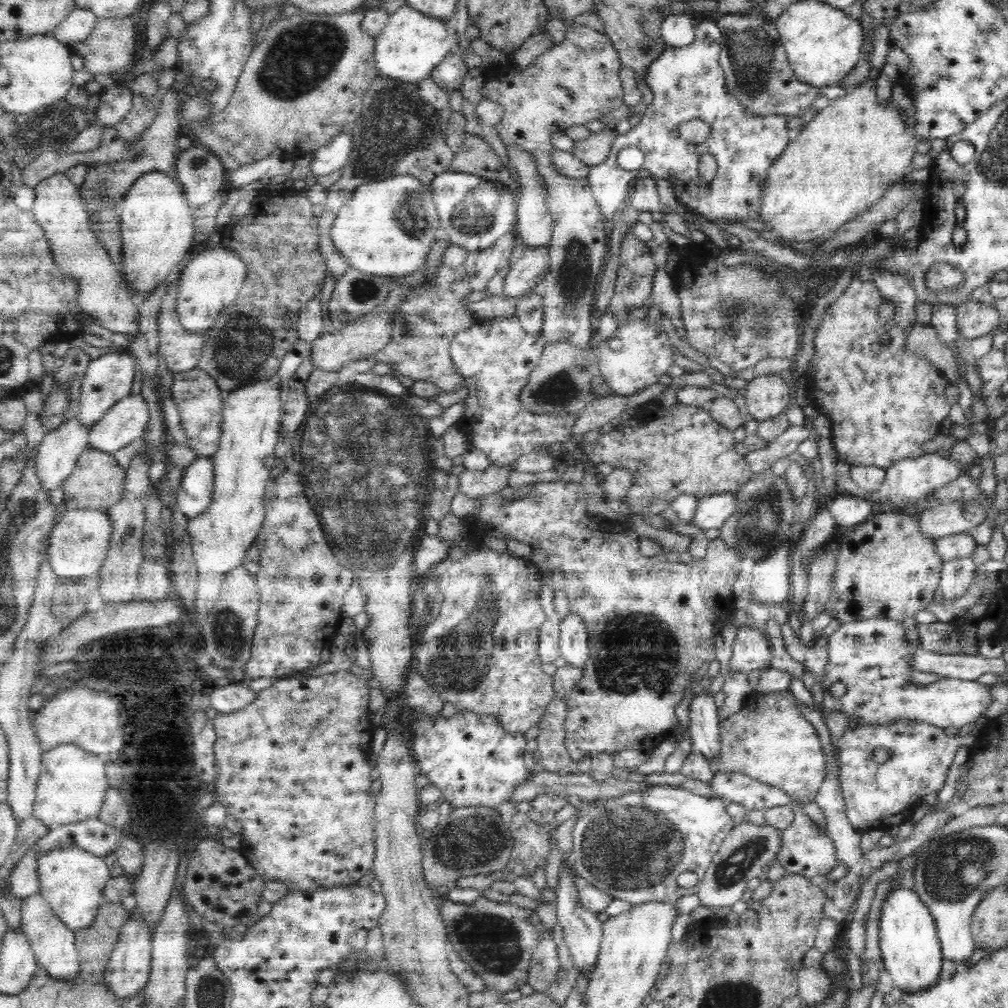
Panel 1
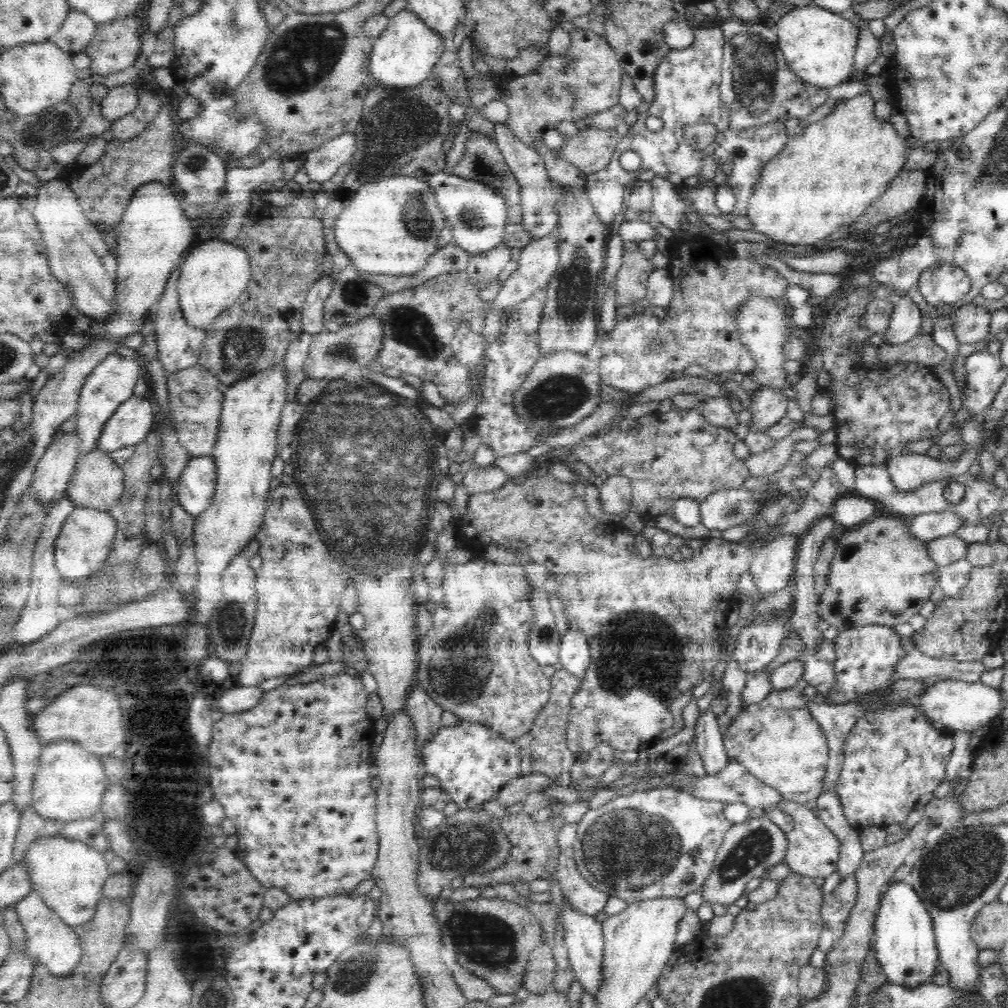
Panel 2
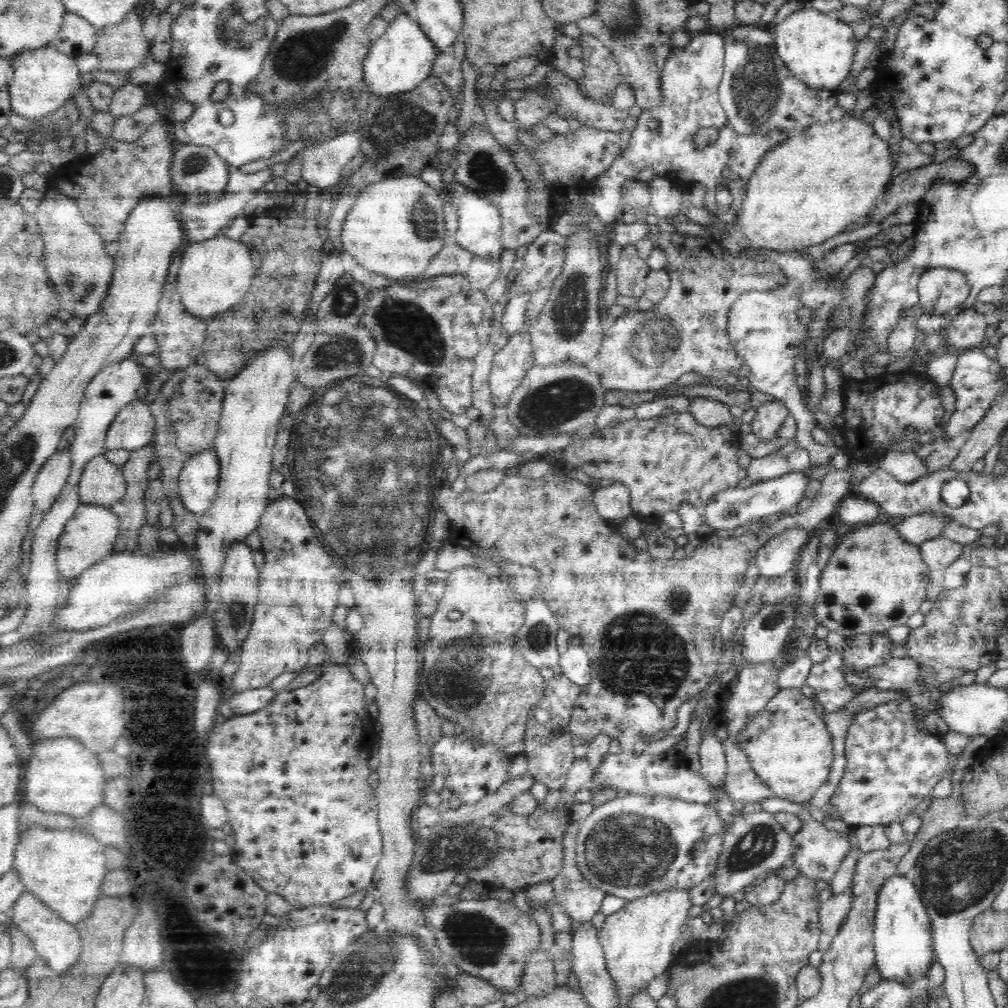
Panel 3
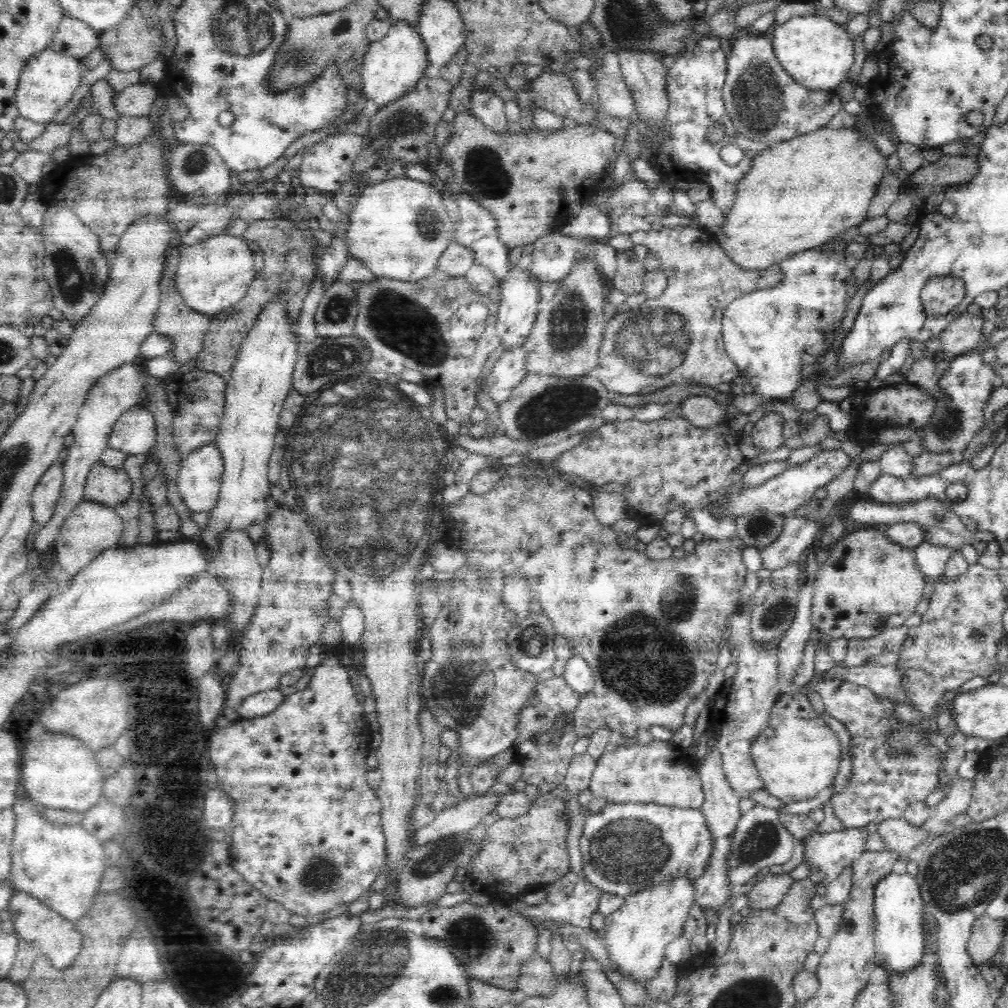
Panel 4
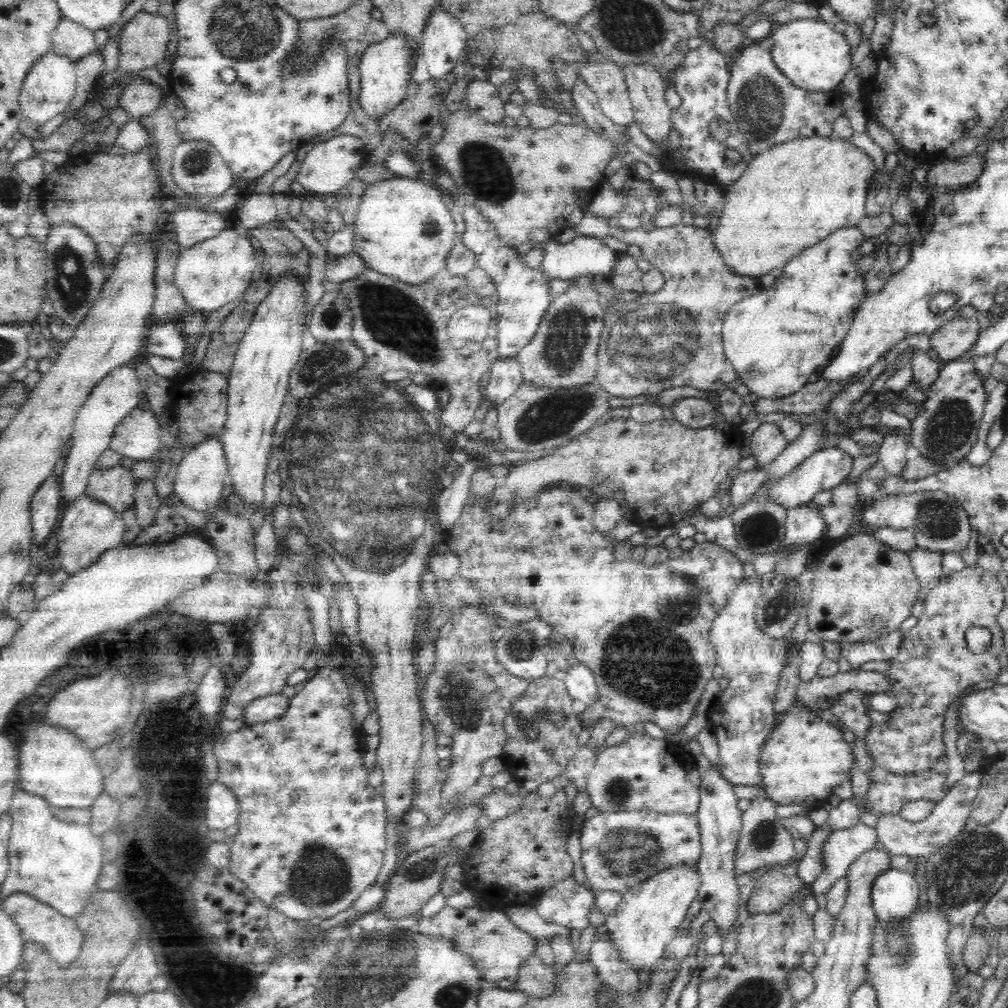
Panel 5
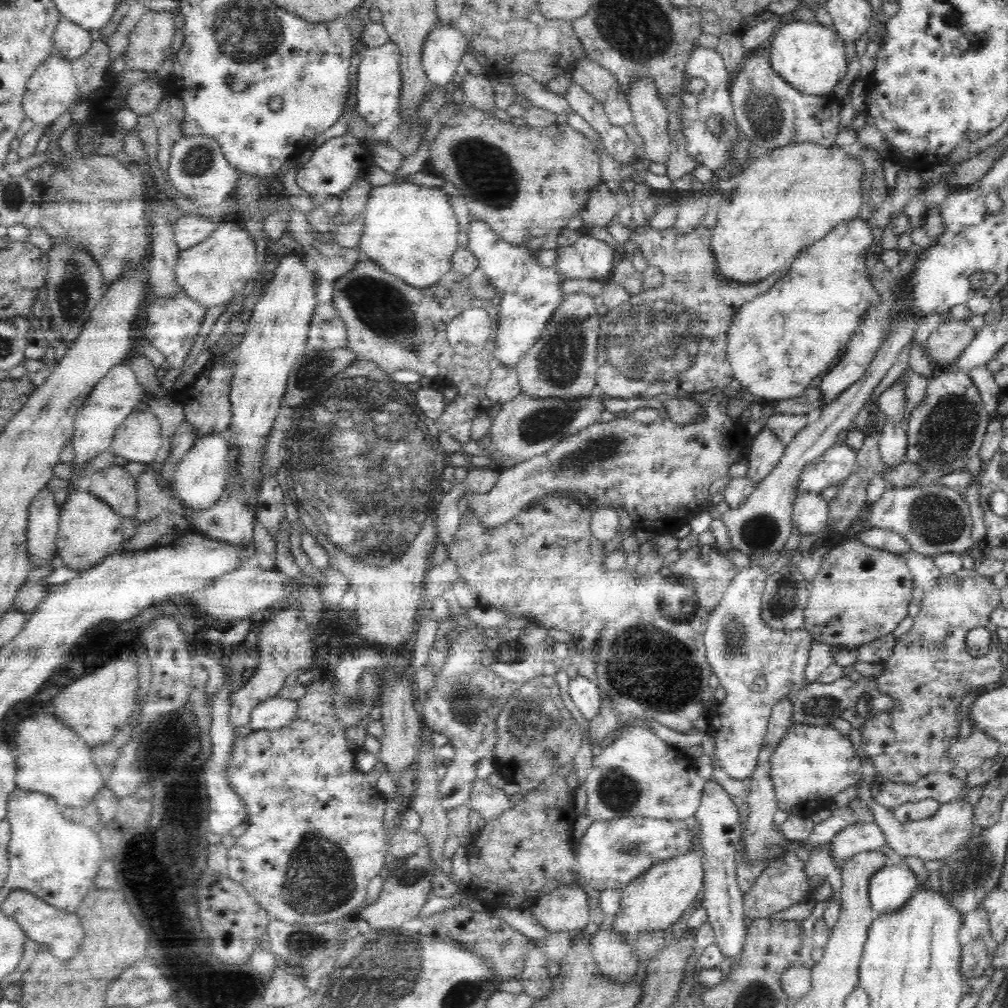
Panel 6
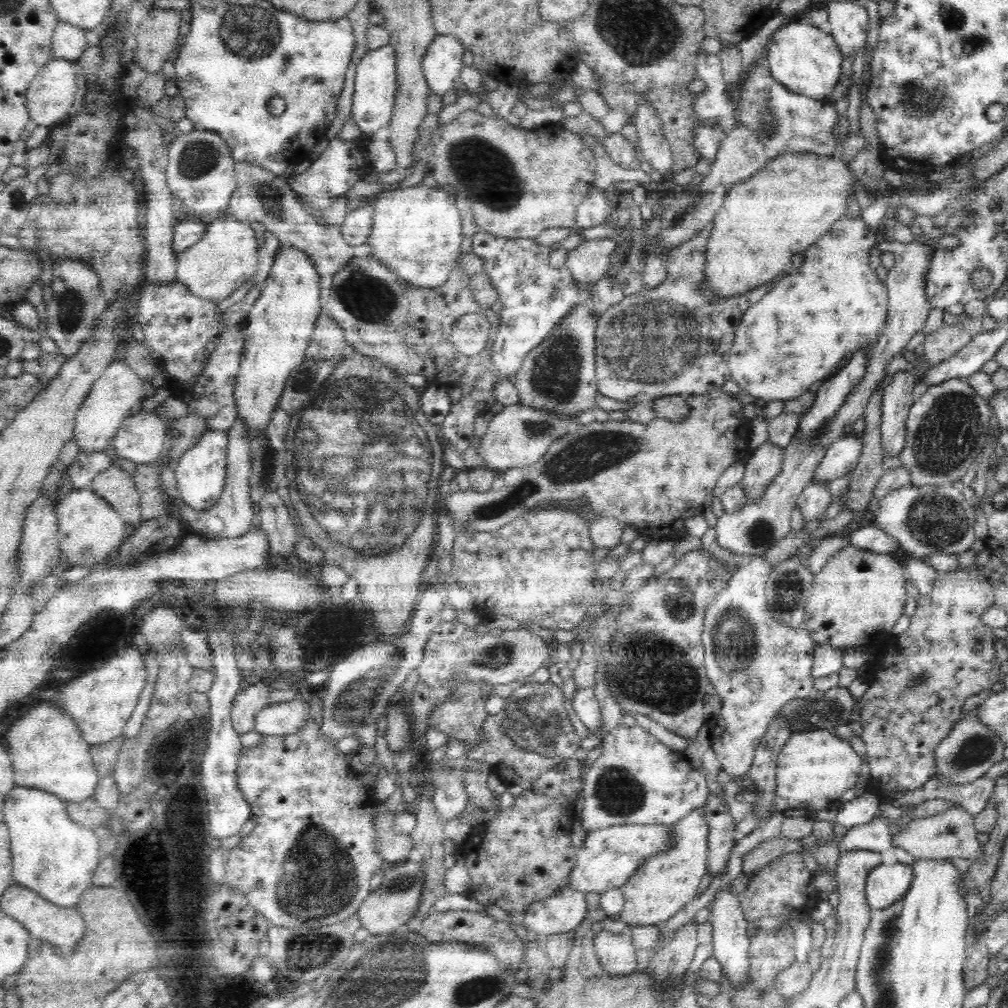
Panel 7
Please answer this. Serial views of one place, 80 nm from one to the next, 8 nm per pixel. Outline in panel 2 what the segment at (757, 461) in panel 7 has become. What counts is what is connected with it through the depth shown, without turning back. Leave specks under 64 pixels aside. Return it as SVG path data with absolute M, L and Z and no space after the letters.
M761 387L751 396L748 410L752 414L751 429L765 432L780 418L786 417L788 399L780 389Z

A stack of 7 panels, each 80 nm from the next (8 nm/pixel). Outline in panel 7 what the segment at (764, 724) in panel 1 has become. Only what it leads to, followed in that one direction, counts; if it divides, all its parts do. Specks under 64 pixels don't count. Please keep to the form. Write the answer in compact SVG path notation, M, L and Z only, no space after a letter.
M828 730L792 735L778 756L776 776L776 812L786 814L790 806L804 806L810 800L838 800L848 789L856 786L862 770L862 758L854 752L850 740L841 740Z

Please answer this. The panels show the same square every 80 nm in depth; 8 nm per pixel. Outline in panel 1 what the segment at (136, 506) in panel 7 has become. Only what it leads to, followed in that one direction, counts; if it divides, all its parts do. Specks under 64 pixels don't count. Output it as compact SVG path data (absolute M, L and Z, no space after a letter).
M88 448L78 457L72 474L62 482L63 504L67 510L96 509L104 510L122 498L125 483L125 469L122 468L112 453Z

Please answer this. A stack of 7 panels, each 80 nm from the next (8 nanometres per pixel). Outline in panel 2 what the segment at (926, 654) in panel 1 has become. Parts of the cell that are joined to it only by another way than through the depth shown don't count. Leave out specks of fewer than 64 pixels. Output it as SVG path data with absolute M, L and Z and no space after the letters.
M912 649L895 666L894 680L921 680L924 689L944 679L956 679L964 682L978 682L985 672L982 661L952 662L945 658L932 658L917 649Z

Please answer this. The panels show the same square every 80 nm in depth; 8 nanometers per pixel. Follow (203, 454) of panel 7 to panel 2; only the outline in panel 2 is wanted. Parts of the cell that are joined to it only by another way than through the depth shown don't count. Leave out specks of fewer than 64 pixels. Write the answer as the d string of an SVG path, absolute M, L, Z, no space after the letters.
M212 456L191 457L176 486L177 500L185 511L197 517L213 501L217 474Z

